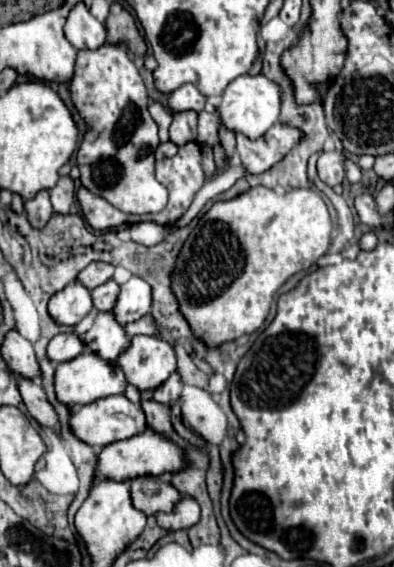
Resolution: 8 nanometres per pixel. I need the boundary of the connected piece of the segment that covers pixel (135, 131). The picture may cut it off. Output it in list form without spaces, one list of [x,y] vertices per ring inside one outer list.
[[[104,44],[98,50],[80,50],[76,60],[76,72],[70,84],[72,102],[80,110],[82,118],[90,124],[90,132],[84,136],[78,150],[78,168],[82,186],[90,192],[106,198],[118,210],[126,214],[148,214],[160,212],[168,204],[168,190],[154,176],[154,150],[160,144],[158,124],[148,112],[148,94],[134,62],[128,58],[122,46]]]

